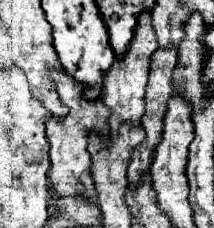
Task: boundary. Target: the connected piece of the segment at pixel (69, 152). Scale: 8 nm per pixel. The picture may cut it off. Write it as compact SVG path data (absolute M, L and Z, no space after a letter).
M51 71L51 77L55 81L55 87L59 91L61 103L67 105L69 113L65 115L63 121L59 121L55 115L51 115L45 123L47 127L47 139L51 143L51 169L49 169L49 183L51 183L51 193L65 197L65 195L85 195L87 199L95 199L95 189L93 189L93 177L91 177L91 155L87 151L89 145L89 133L97 131L101 137L109 133L107 119L111 111L103 107L101 99L89 101L83 97L83 85L69 77L65 71Z

